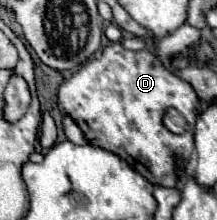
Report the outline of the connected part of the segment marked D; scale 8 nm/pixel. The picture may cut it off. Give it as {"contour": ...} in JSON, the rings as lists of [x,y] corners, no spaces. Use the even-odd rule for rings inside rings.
{"contour":[[[121,43],[107,45],[101,57],[85,63],[59,85],[57,103],[59,111],[79,125],[91,145],[119,155],[153,185],[177,187],[175,159],[187,163],[191,157],[193,129],[201,113],[201,101],[193,87],[165,67],[155,53],[129,51]],[[171,107],[187,119],[191,133],[175,135],[163,125],[163,117]]]}

